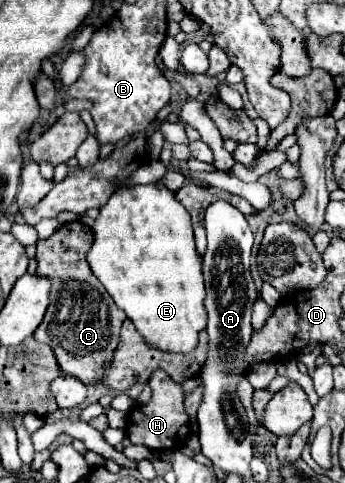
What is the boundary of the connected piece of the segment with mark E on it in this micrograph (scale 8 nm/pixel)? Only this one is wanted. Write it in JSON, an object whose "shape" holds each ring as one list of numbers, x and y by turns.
{"shape":[[151,183,151,185,133,185,133,187,119,187,107,201,105,207,99,209,99,217,95,219,93,225,93,247,87,253,87,261,91,265,91,271,95,273,95,277,103,283,103,287,107,289,107,293,113,297,113,301,117,303,117,307,121,307,127,317,135,323,137,331,147,339,147,343,151,343,153,347,161,349,161,351,171,351,171,353,191,353,197,347,197,333,201,329,205,329,207,325,207,311,203,307,203,299,205,299,205,287,203,287,203,273,201,273,201,257,197,257,197,249,195,249,195,239,193,239,193,229,191,229,191,215,187,213,187,209,177,203,175,195,163,185,163,183]]}

